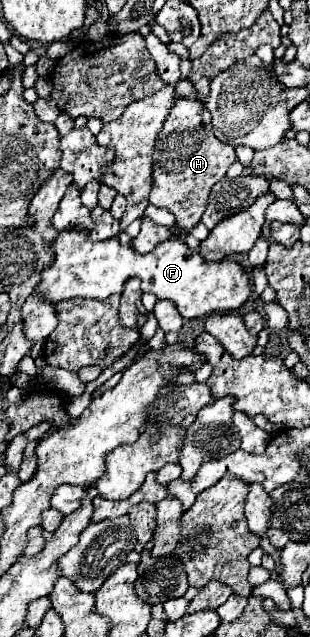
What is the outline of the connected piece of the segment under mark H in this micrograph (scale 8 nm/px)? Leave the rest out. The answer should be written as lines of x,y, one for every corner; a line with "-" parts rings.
175,99
175,105
171,107
171,113
167,115
167,121
163,123
163,129
159,131
159,137
155,139
155,153
151,157
153,163
153,183
151,183
151,193
149,193
149,203
155,207
165,207
169,209
175,219
177,219
177,227
183,229
185,233
189,233
201,219
201,213
207,207
207,199
209,199
209,191
211,187
225,177
227,169
237,161
235,149
231,145
221,143
219,139
215,139
213,129
211,129
211,115
207,111
205,105
201,105
195,99

